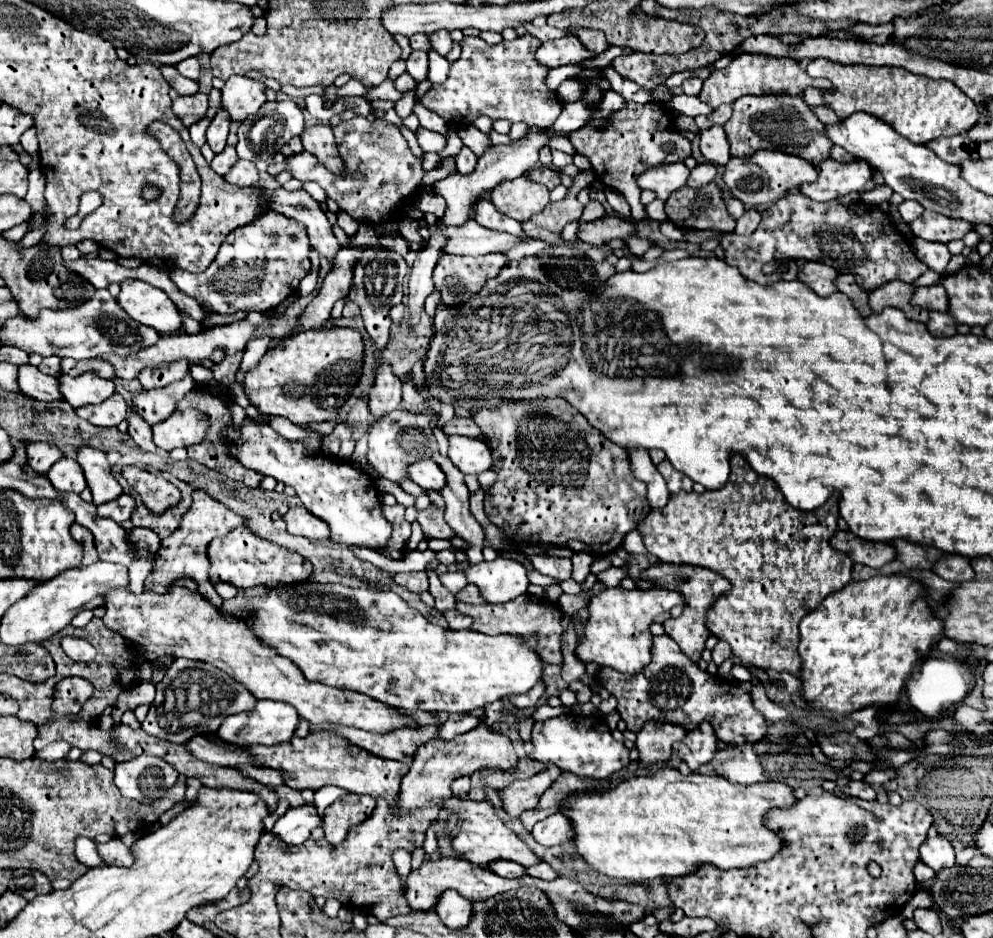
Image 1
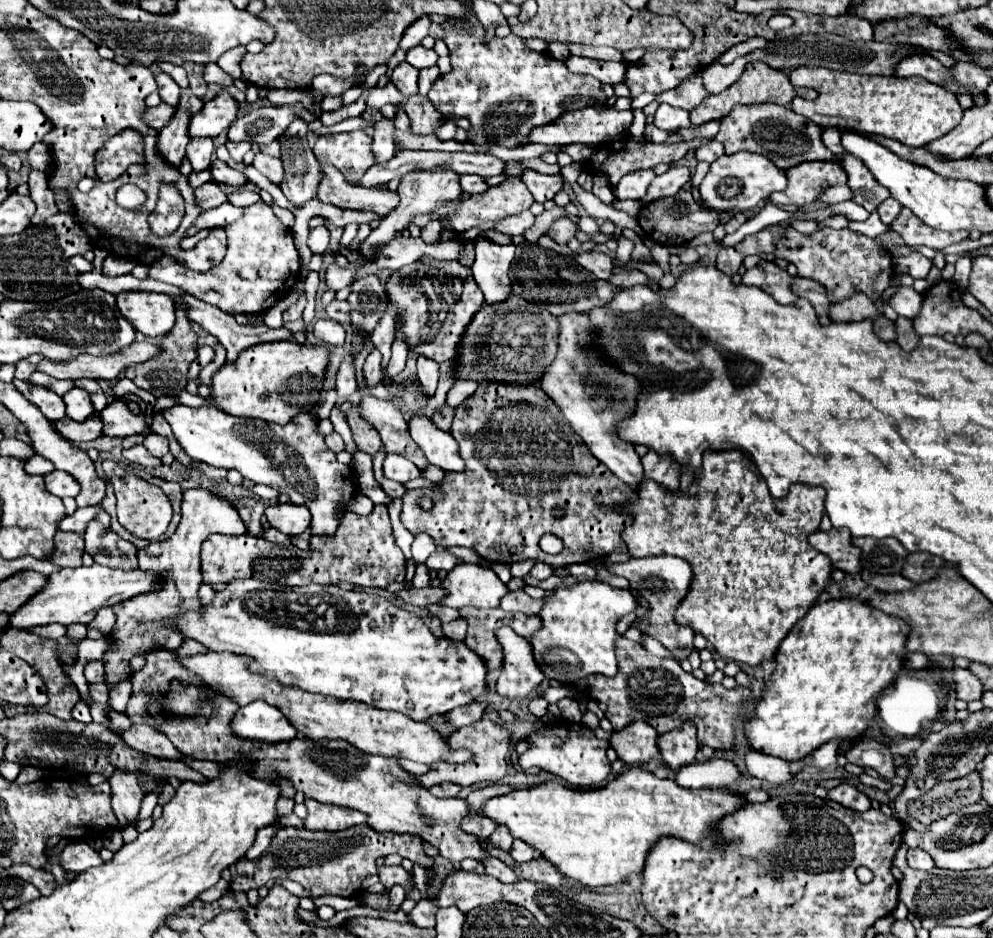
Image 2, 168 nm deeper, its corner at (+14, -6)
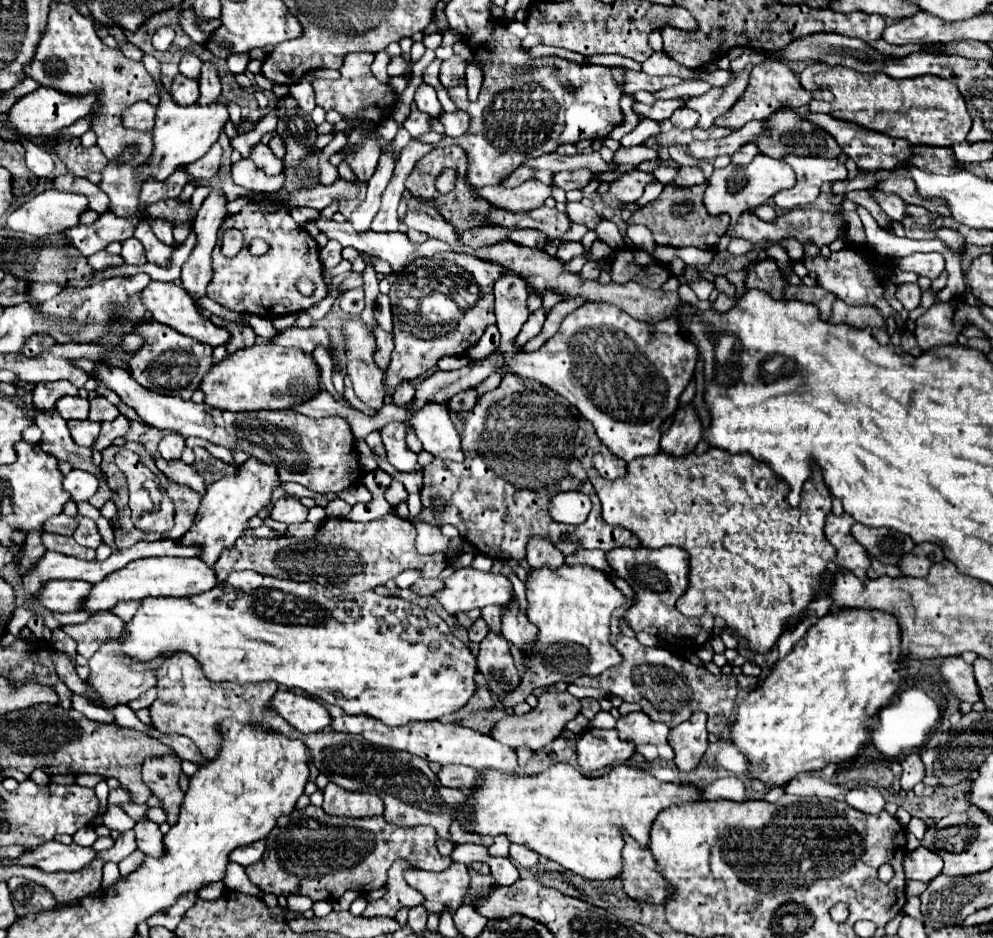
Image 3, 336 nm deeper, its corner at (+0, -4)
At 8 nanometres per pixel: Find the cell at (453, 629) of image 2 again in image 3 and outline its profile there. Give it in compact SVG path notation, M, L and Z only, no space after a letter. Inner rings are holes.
M478 619L478 621L470 627L470 631L468 631L468 637L470 637L472 643L480 643L486 635L488 635L488 625L486 625L484 619Z

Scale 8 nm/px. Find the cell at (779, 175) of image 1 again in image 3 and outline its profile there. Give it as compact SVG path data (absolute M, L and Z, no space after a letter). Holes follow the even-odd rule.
M760 153L750 165L728 165L724 169L714 169L704 193L704 207L712 217L728 213L732 217L732 223L736 223L744 211L752 211L754 207L764 205L778 191L788 189L790 185L794 185L794 171L782 159L772 159Z

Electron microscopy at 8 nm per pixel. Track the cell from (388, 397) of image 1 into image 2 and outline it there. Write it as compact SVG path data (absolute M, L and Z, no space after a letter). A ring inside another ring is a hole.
M374 349L372 355L368 355L368 359L364 363L364 377L366 377L366 383L370 387L376 387L376 385L384 383L382 381L384 379L384 371L380 367L380 361L382 361L382 355L380 355L378 349Z

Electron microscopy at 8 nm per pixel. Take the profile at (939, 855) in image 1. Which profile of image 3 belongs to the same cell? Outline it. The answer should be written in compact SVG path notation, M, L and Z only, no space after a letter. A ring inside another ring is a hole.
M918 847L904 857L902 867L908 881L916 879L916 881L930 883L942 871L942 859L934 851L926 847Z

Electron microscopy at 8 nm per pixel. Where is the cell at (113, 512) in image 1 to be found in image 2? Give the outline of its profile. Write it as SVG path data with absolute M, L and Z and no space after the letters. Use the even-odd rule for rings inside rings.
M100 505L76 509L74 515L66 515L66 517L60 521L60 529L64 529L64 531L74 531L74 533L80 533L80 535L82 535L84 529L86 529L86 523L90 523L90 519L94 519L100 511L102 511Z

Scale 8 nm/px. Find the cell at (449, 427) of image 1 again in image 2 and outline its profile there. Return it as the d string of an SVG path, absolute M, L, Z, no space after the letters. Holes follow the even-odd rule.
M442 407L442 411L432 417L432 421L434 421L434 425L436 425L438 429L450 431L450 427L452 427L452 417L454 417L454 411L452 411L450 407Z

